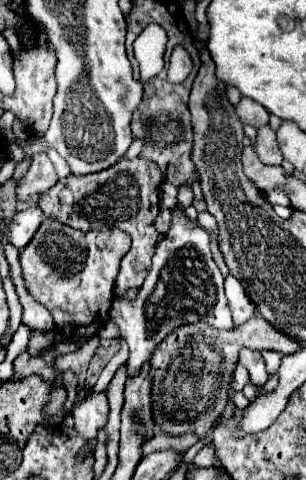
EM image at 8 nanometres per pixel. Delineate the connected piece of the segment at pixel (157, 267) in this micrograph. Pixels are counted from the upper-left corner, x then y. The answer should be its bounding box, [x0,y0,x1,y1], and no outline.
[109,208,233,378]

